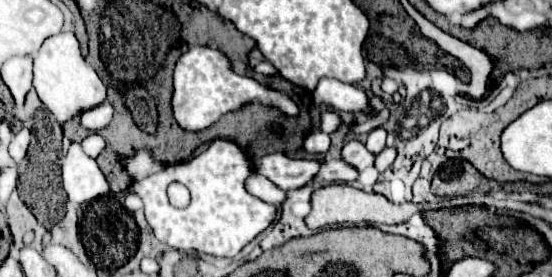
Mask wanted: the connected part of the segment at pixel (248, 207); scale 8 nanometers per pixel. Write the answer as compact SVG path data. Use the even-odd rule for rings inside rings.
M215 139L207 151L195 155L191 161L171 165L157 175L133 181L131 189L143 199L147 223L161 243L177 251L197 251L213 257L235 257L277 217L277 207L273 203L265 203L245 189L247 177L251 173L251 157L241 145L227 139ZM173 181L183 183L191 191L189 207L175 209L169 205L167 187Z

